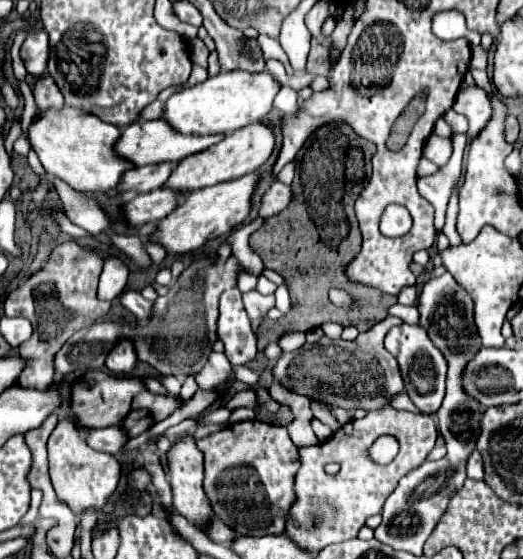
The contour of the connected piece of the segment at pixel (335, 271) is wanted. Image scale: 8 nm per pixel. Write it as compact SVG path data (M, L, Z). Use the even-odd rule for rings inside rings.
M347 124L319 128L301 160L301 194L295 196L281 214L267 218L265 228L253 232L249 238L249 246L261 256L265 268L285 278L293 300L293 310L289 314L299 332L309 332L327 322L337 322L341 326L351 324L359 332L367 332L373 324L381 322L387 316L387 308L395 304L393 296L363 284L351 284L345 276L347 262L361 250L361 232L353 204L369 180L373 154L375 144L359 138ZM331 286L351 290L365 308L355 312L335 308L327 298L327 288Z

